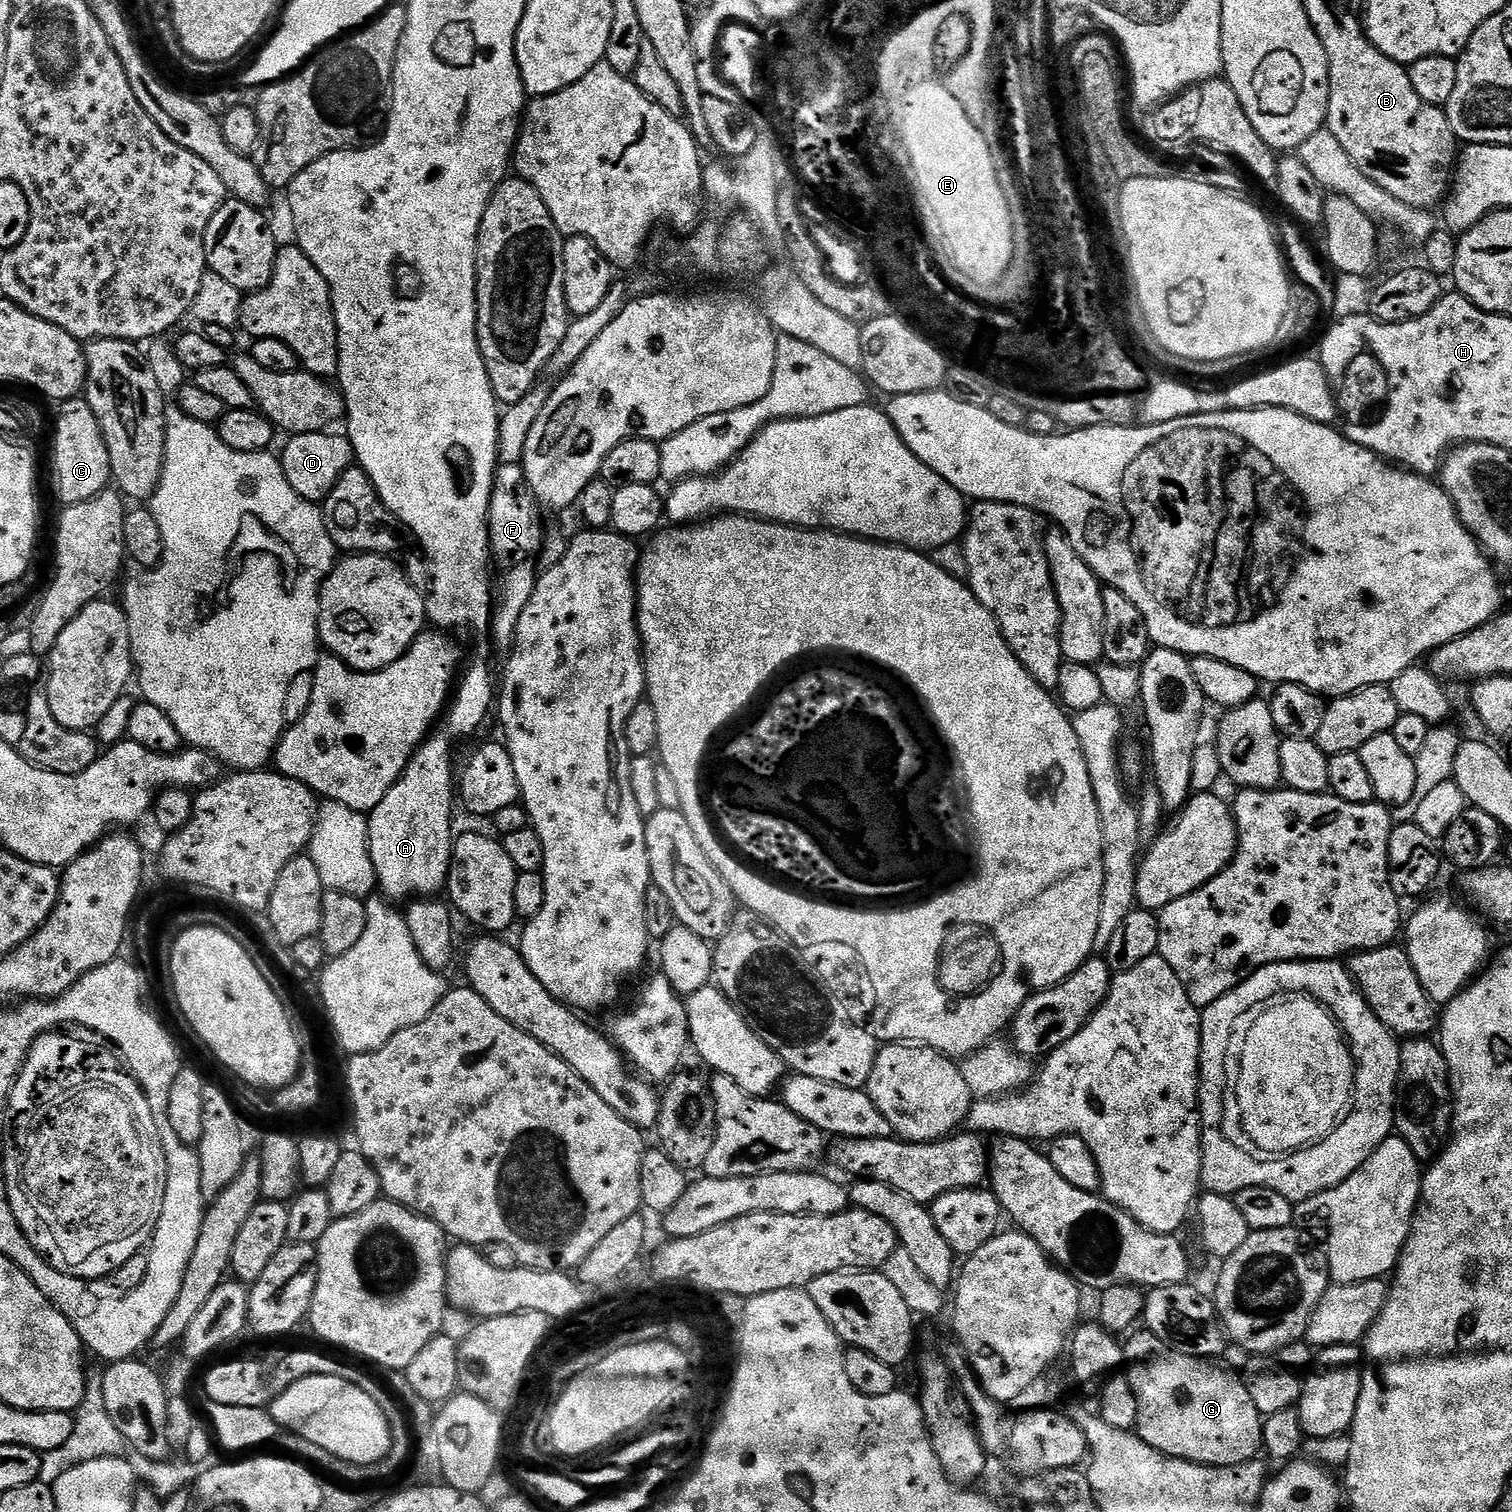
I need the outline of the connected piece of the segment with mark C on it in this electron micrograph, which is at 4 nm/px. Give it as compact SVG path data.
M77 398L63 401L56 416L56 437L52 440L52 480L56 483L56 496L61 505L86 502L109 487L112 471L110 454L106 450L104 435L94 410L90 410L87 399Z

